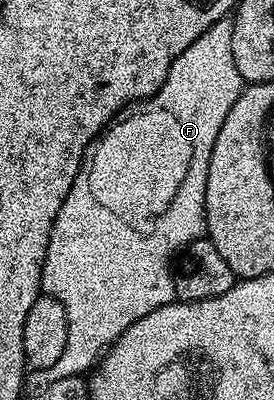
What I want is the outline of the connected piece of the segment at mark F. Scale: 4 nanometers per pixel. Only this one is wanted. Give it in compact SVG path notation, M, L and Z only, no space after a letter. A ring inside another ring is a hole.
M229 17L216 20L212 28L208 28L176 60L172 60L172 68L168 68L168 76L164 84L150 98L144 98L140 102L133 103L126 107L97 138L91 142L86 149L86 154L82 158L82 167L78 170L76 180L64 200L60 204L60 212L52 224L52 232L48 240L48 252L44 256L42 265L42 288L41 293L50 294L60 304L64 304L64 316L68 316L68 341L64 343L64 353L52 364L54 370L50 368L50 374L54 378L64 380L68 376L82 376L95 369L96 363L103 353L110 349L113 342L136 320L144 320L148 312L156 312L156 308L164 308L170 302L175 301L174 280L175 271L170 271L170 261L174 258L177 250L185 251L191 242L203 237L206 233L206 205L204 196L206 195L206 181L208 180L208 164L212 156L212 144L216 144L216 136L220 132L220 124L224 124L224 116L236 104L236 100L242 95L244 83L240 72L236 72L236 60L232 60L232 28L233 21Z

